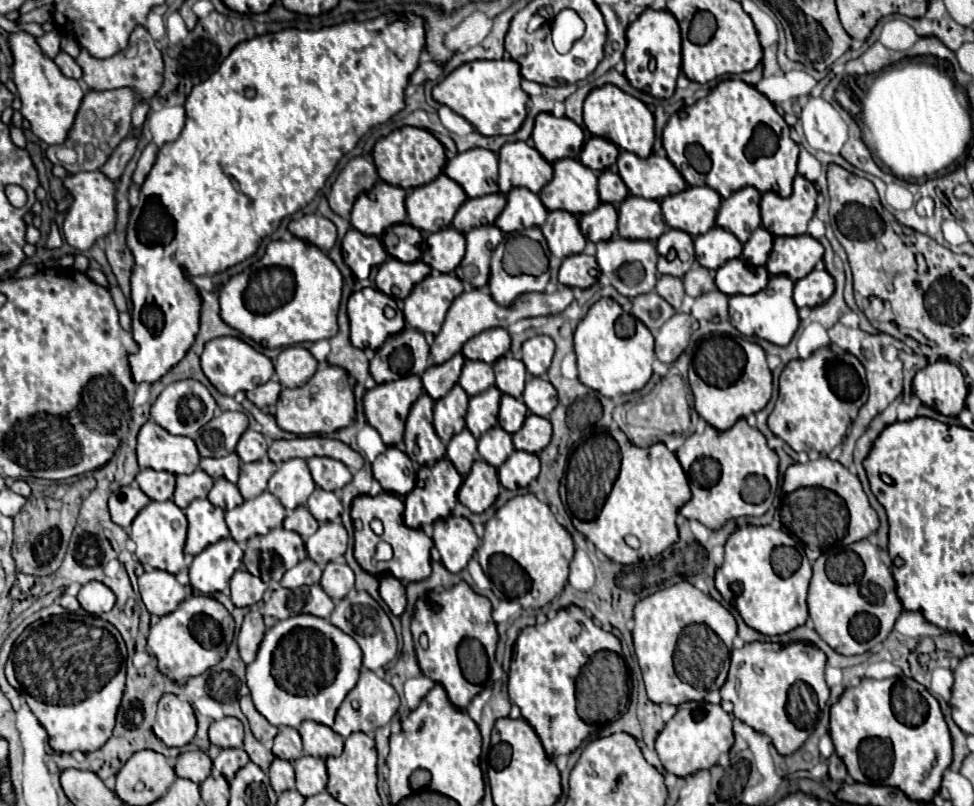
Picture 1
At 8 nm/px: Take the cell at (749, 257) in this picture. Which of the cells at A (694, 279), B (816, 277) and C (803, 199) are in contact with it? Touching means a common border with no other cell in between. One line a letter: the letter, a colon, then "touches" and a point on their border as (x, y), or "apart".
A: apart
B: apart
C: touches (767, 231)

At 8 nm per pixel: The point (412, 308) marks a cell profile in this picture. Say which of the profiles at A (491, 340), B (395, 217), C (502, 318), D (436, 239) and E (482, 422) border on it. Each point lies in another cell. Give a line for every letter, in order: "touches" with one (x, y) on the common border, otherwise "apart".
A: apart
B: apart
C: touches (447, 312)
D: touches (445, 272)
E: apart

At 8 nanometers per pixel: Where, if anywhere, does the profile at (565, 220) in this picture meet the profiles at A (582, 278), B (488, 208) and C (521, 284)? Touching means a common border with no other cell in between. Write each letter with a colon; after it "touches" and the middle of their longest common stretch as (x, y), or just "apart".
A: touches (571, 254)
B: apart
C: apart

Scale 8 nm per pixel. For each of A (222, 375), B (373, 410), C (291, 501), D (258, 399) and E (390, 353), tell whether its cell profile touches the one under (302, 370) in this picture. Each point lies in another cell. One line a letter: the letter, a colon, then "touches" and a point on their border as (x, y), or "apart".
A: touches (274, 369)
B: apart
C: apart
D: touches (279, 381)
E: apart

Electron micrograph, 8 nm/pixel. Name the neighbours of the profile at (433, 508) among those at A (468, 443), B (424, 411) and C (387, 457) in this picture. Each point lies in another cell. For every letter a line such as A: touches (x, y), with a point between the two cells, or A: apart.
A: touches (454, 467)
B: touches (431, 464)
C: touches (415, 483)

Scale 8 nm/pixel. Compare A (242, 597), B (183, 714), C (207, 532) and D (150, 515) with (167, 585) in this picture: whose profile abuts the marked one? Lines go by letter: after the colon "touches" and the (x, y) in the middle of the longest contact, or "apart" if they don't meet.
A: apart
B: apart
C: apart
D: touches (161, 570)

